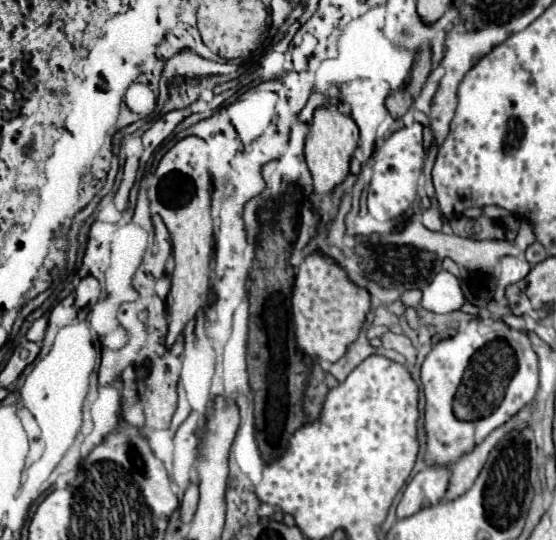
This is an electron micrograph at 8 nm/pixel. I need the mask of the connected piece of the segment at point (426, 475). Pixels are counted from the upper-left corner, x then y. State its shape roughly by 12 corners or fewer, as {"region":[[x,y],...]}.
{"region":[[428,466],[406,486],[398,518],[438,504],[450,486],[448,466]]}

